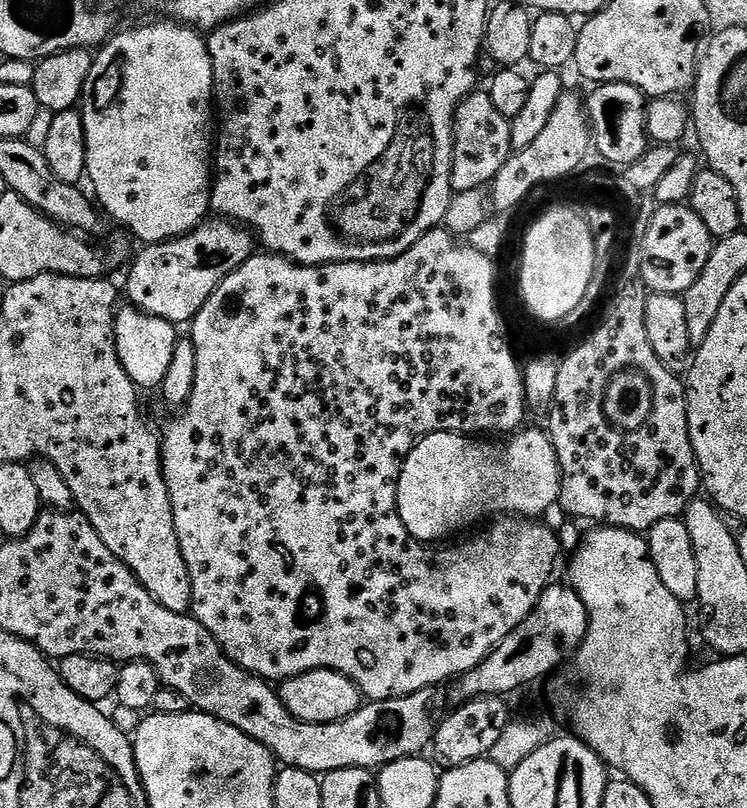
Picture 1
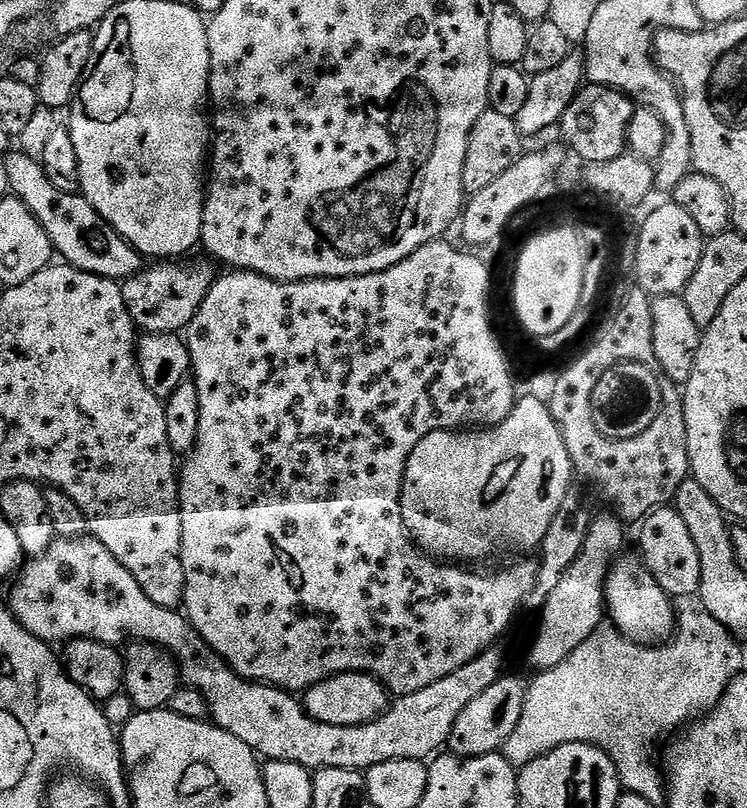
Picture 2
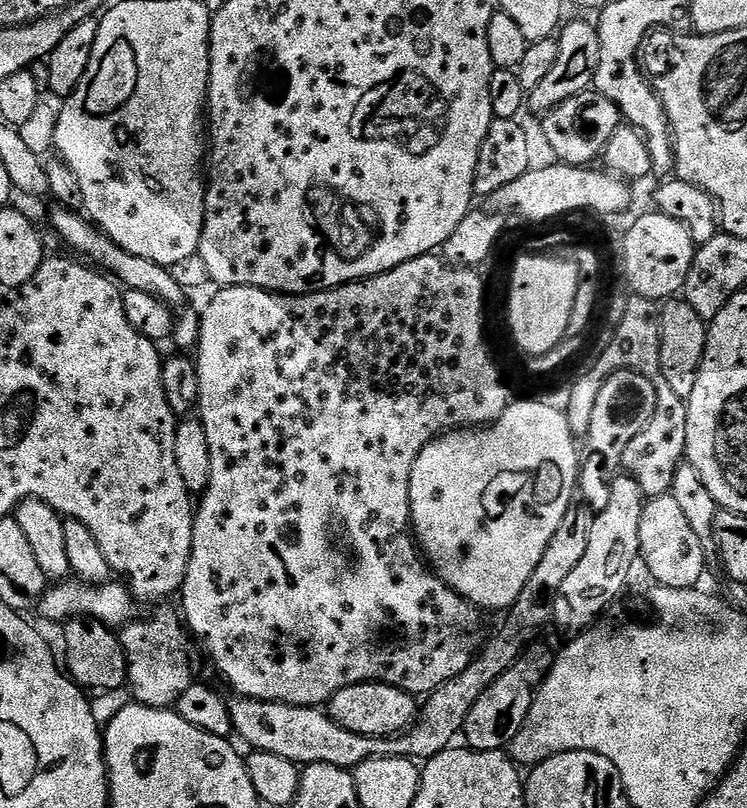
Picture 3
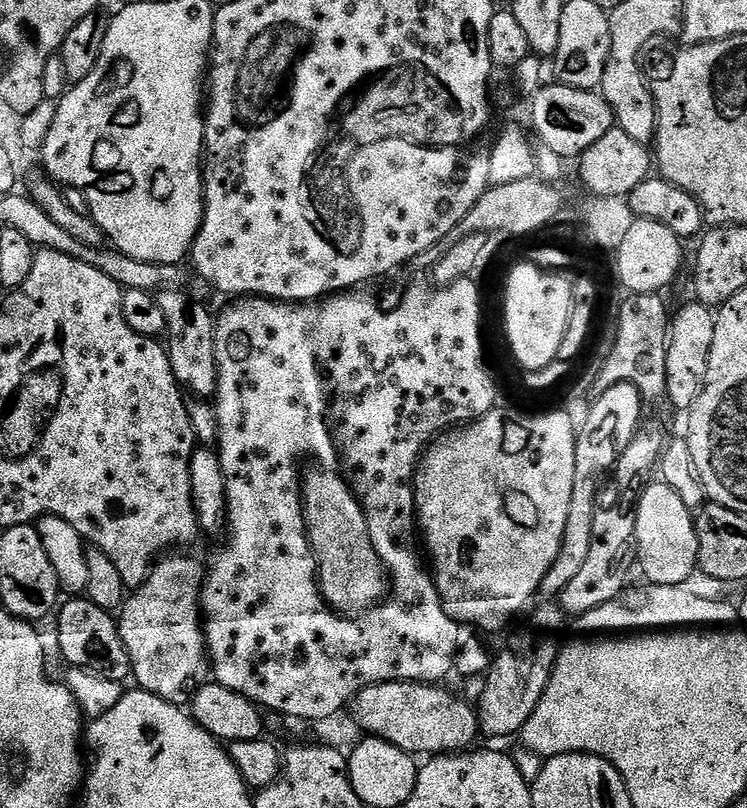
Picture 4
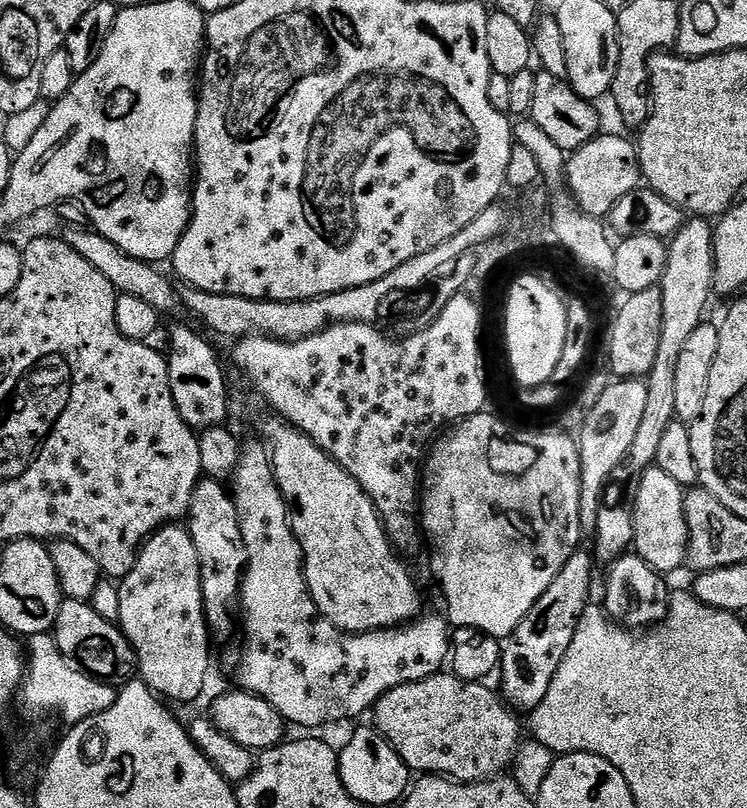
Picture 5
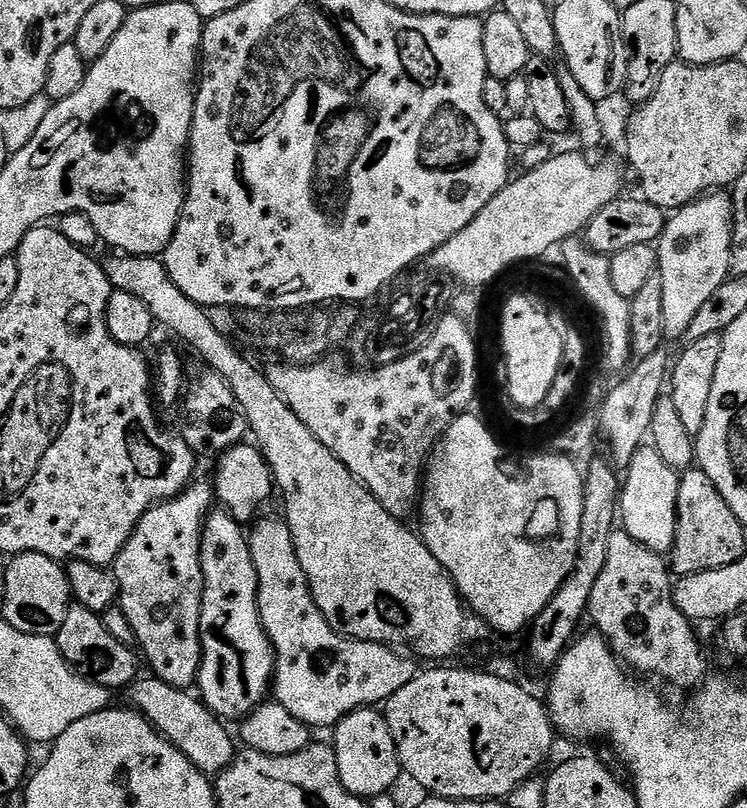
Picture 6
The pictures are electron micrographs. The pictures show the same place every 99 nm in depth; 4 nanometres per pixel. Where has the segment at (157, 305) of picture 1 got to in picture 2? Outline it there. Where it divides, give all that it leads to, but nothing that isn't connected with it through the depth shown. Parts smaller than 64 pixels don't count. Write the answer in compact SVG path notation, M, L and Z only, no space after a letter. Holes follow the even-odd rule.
M156 262L153 268L145 267L123 281L126 310L130 310L130 318L141 333L183 333L188 323L200 313L202 302L214 283L213 265L208 263L201 268L191 268L180 263L184 262Z

